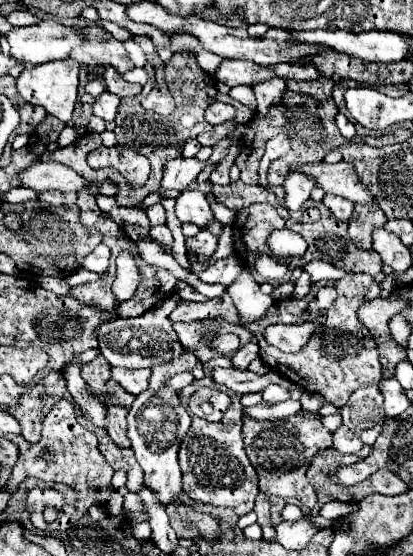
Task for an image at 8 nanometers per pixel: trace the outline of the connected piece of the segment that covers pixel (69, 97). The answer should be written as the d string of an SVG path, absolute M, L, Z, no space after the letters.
M73 59L49 61L43 65L35 65L33 69L21 71L21 75L17 77L17 91L27 103L41 105L47 109L49 115L57 117L63 123L69 123L77 103L77 85L79 85L77 79L79 79L79 63L75 63Z

